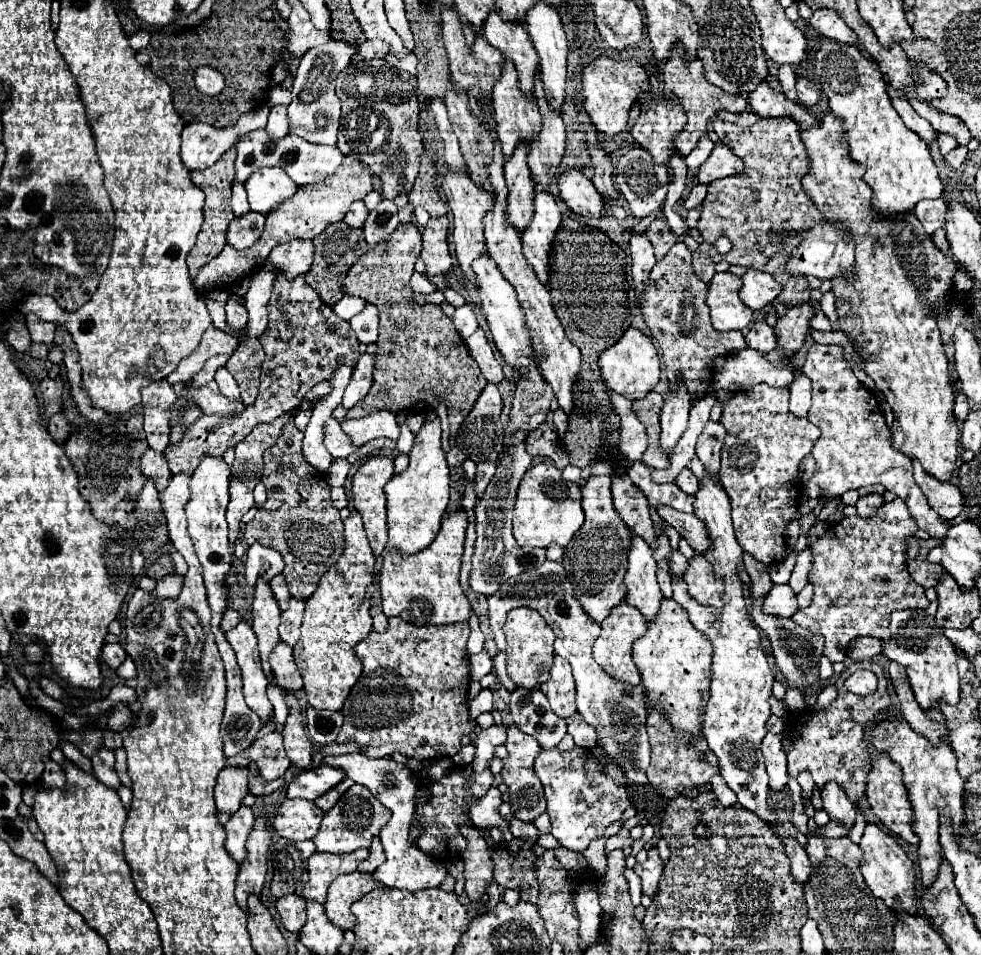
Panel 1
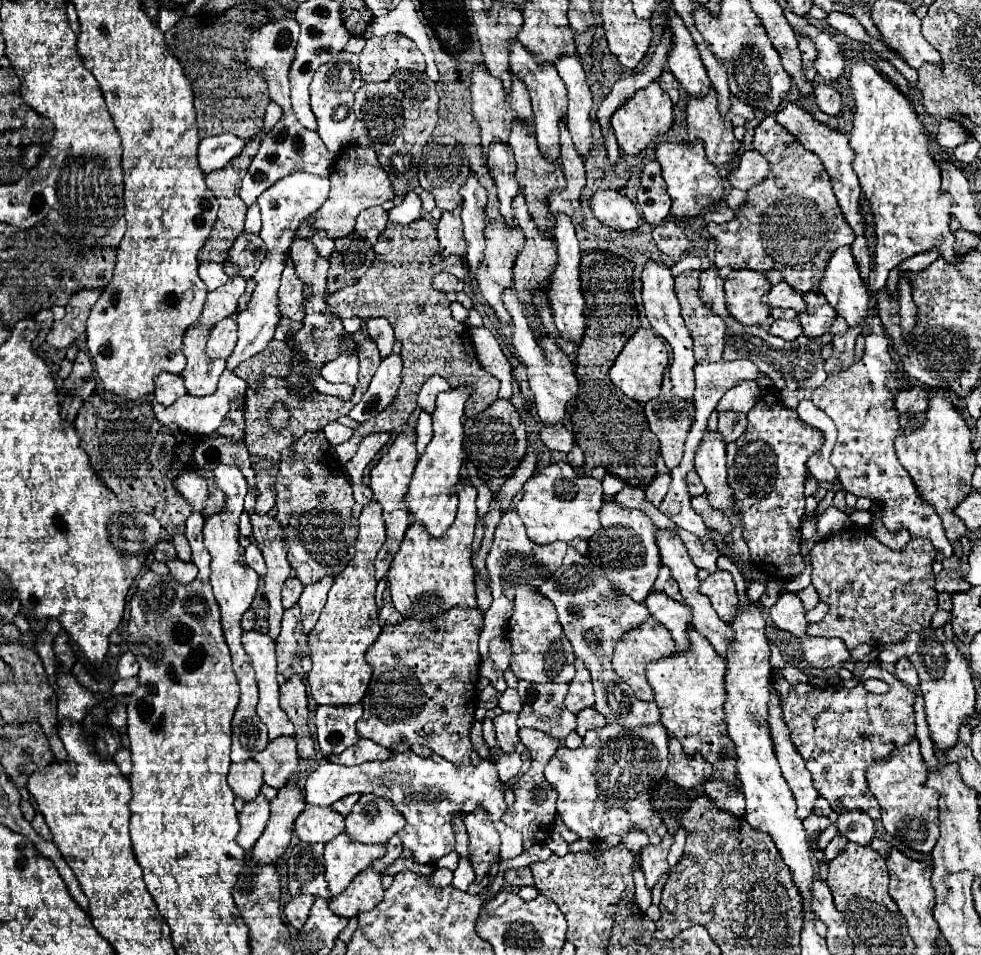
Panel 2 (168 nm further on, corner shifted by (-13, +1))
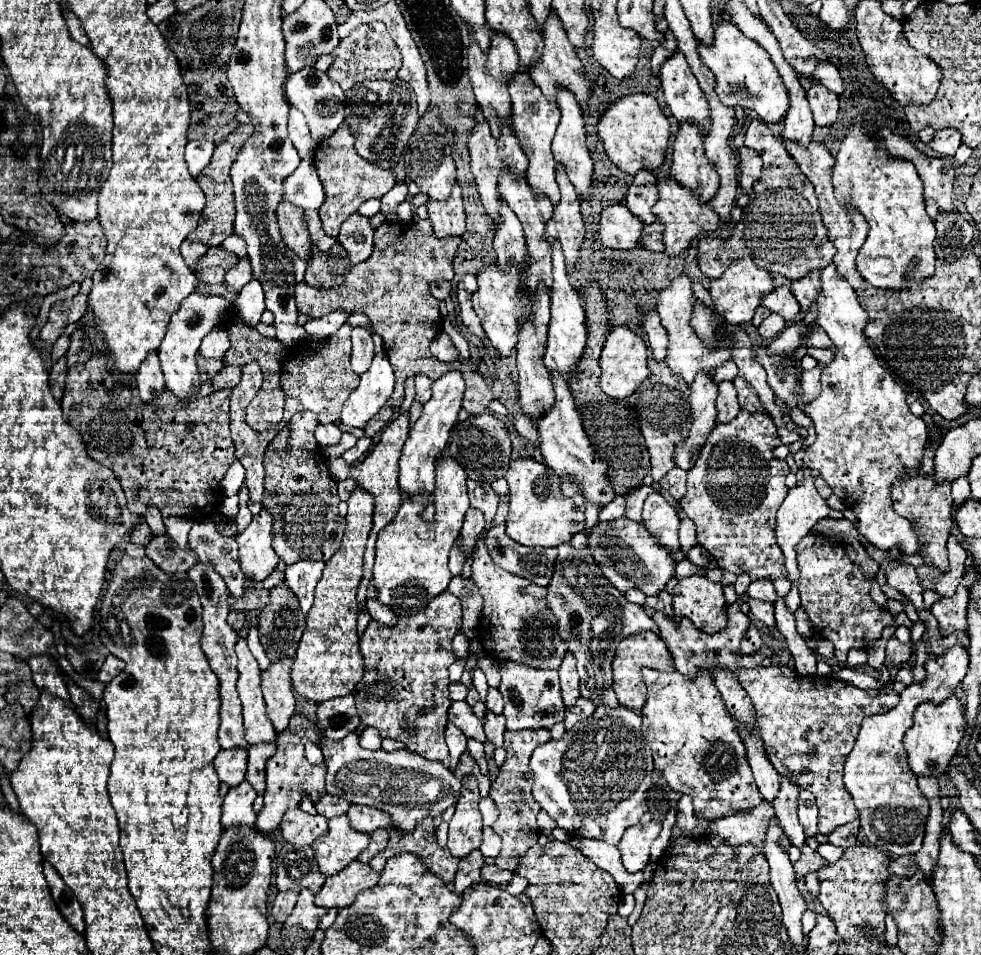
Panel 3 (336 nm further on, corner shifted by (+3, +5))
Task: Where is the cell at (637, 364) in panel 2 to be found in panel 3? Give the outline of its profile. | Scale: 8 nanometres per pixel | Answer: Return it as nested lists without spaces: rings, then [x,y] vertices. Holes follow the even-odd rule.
[[[612,326],[600,356],[600,368],[602,368],[600,386],[604,394],[610,398],[628,398],[630,394],[634,394],[634,390],[650,376],[646,360],[648,360],[648,350],[644,340],[628,326]]]

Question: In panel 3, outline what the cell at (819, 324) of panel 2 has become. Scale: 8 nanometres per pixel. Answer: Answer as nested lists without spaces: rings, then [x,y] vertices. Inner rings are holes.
[[[814,270],[810,272],[806,278],[802,280],[796,280],[790,284],[790,290],[794,294],[794,298],[798,300],[800,304],[800,318],[806,316],[808,308],[816,302],[816,298],[820,296],[820,270]]]

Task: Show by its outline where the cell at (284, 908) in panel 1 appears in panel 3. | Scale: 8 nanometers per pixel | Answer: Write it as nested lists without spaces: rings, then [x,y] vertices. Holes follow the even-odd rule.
[[[278,892],[276,900],[272,904],[272,910],[270,910],[276,922],[284,922],[290,916],[290,912],[296,906],[296,898],[298,898],[296,892]]]

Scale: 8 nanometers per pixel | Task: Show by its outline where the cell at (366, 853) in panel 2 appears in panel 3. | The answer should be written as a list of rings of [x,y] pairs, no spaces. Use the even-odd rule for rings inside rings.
[[[336,816],[330,820],[330,828],[324,836],[316,838],[312,844],[320,874],[330,878],[344,870],[350,862],[358,858],[362,850],[366,850],[370,836],[364,832],[356,832],[348,816]]]

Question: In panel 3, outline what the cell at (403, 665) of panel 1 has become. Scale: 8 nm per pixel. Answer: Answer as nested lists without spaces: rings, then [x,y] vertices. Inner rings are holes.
[[[440,594],[436,596],[428,608],[418,614],[410,614],[398,620],[396,626],[384,626],[380,622],[370,620],[362,638],[360,638],[360,652],[364,658],[364,676],[374,680],[360,680],[354,688],[356,696],[356,710],[360,722],[364,726],[374,726],[382,738],[394,738],[406,744],[408,750],[424,756],[426,760],[438,760],[448,766],[448,746],[444,742],[444,730],[448,724],[448,666],[456,660],[452,650],[452,638],[462,626],[462,604],[454,594]]]

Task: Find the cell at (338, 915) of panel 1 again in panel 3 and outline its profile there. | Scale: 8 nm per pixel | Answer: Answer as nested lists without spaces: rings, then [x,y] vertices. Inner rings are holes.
[[[354,860],[342,872],[328,878],[316,894],[316,904],[324,908],[346,908],[356,900],[356,894],[372,888],[378,882],[378,872],[368,864]]]

